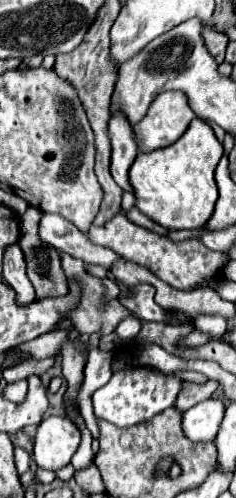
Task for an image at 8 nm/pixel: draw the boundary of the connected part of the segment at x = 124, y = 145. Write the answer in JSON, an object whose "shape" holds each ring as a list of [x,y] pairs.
{"shape":[[[121,114],[113,116],[109,120],[109,138],[111,138],[111,146],[113,146],[113,154],[111,154],[111,176],[113,180],[127,192],[133,194],[133,188],[129,184],[129,168],[139,152],[135,140],[133,140],[133,130],[127,124],[125,118],[121,118]]]}

